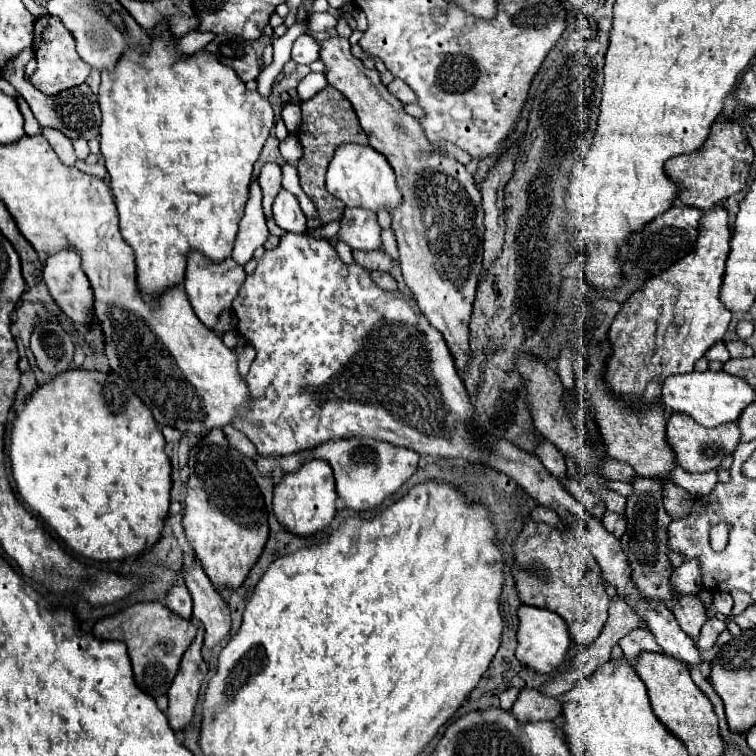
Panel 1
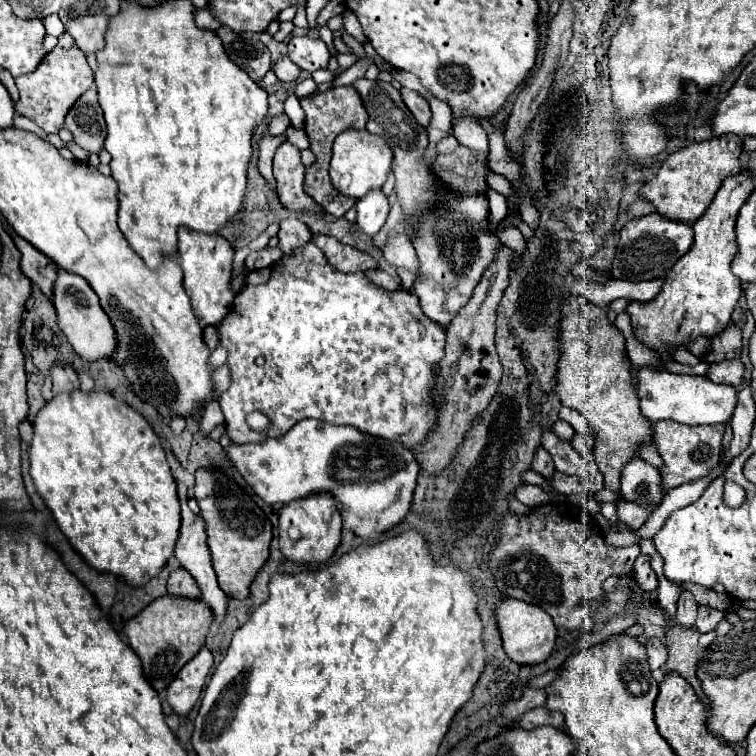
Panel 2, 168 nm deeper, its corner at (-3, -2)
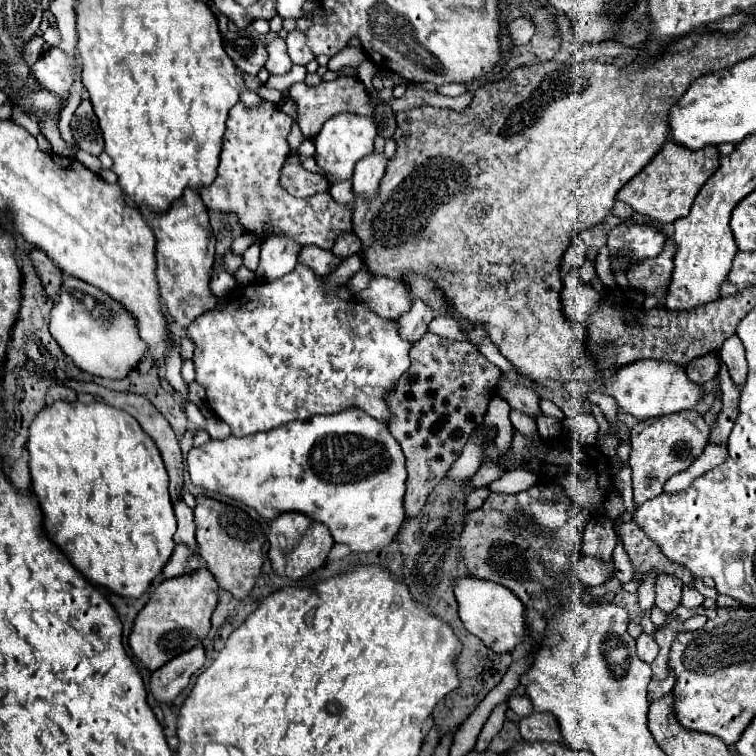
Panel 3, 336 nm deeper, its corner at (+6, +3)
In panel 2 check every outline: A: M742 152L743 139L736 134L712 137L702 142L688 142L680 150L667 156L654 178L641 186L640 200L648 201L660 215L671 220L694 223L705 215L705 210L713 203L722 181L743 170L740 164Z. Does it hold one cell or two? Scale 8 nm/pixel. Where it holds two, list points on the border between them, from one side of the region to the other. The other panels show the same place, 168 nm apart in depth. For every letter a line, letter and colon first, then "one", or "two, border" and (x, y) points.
A: one

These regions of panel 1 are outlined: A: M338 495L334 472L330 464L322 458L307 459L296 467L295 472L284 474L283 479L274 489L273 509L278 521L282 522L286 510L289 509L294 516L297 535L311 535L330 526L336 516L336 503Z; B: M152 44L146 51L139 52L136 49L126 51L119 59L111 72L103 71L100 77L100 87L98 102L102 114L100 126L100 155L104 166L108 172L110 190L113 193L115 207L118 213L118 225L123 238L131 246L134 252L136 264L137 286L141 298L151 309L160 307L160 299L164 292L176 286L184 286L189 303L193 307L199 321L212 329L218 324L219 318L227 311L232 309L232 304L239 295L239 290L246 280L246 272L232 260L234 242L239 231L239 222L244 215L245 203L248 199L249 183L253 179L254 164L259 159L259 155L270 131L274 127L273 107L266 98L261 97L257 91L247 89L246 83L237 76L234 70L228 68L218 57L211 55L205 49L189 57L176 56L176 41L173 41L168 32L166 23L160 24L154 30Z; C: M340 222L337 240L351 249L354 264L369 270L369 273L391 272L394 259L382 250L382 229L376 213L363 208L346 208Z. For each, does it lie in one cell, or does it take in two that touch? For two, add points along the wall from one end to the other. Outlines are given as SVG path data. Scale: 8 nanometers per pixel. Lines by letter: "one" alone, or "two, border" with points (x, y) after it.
A: one
B: two, border (231, 258), (229, 257), (215, 263), (199, 252), (192, 252), (186, 260), (182, 285)
C: two, border (381, 248), (366, 250), (352, 251)

